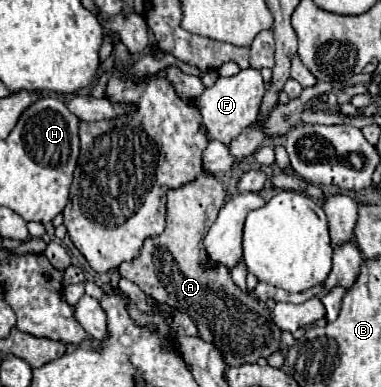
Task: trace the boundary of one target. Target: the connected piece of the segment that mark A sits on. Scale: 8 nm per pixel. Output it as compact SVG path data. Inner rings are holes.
M199 176L199 180L195 180L195 184L185 184L183 188L167 192L165 232L161 236L145 240L141 256L131 262L123 262L119 266L119 272L121 272L121 278L135 282L145 294L153 296L157 302L165 302L165 304L185 312L195 322L195 326L199 330L199 338L213 344L221 352L227 368L235 368L235 366L243 366L243 364L257 364L259 358L269 358L271 354L279 352L281 350L281 330L277 330L277 326L271 322L271 312L267 310L267 306L263 306L249 292L235 286L235 282L231 278L231 270L227 266L215 264L215 266L203 268L203 264L209 260L203 240L205 240L211 224L215 222L221 206L225 204L225 196L227 196L227 192L225 192L223 184L213 176Z

